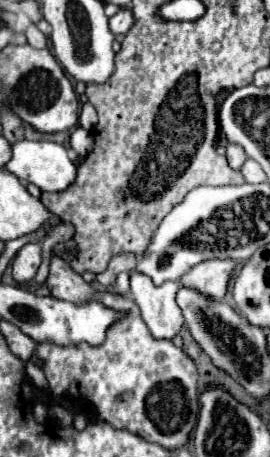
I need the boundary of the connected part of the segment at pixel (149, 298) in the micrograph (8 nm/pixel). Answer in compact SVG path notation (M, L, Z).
M132 273L130 287L130 295L138 305L152 337L174 339L184 325L184 315L176 303L176 291L180 289L180 285L168 281L156 287L146 275Z

